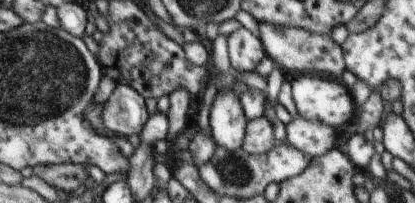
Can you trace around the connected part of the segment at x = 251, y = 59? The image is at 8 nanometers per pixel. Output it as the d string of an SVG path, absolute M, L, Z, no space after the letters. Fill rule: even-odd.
M244 27L229 34L228 50L231 70L237 74L255 72L266 54L260 37Z

